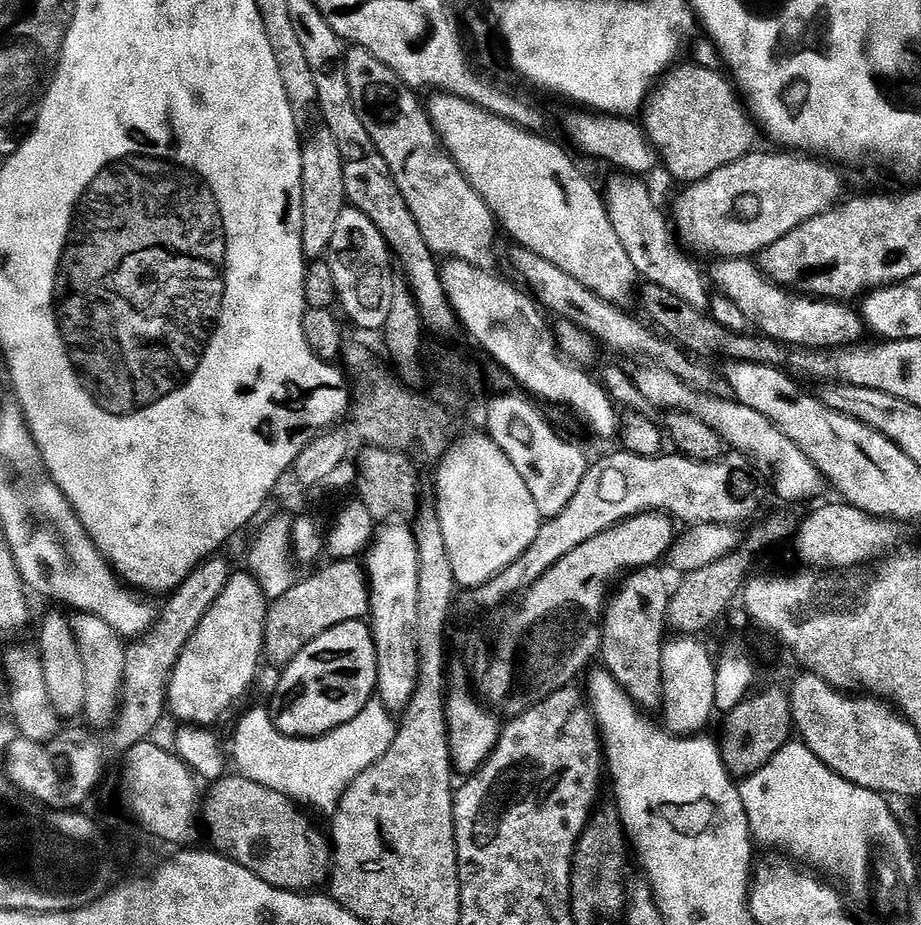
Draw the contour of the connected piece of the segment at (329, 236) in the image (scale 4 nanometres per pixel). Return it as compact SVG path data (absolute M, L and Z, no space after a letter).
M321 127L302 147L302 250L305 261L312 262L332 247L338 214L346 207L344 194L344 156L335 134Z

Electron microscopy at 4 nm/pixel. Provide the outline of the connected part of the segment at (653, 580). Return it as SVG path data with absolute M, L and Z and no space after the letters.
M653 566L638 568L627 573L628 581L616 592L616 597L609 599L606 611L602 616L601 648L599 659L604 660L603 667L612 673L616 681L628 691L629 696L640 705L641 709L659 709L664 698L664 683L662 682L662 654L666 643L668 627L668 604L671 602L674 589L680 584L682 576L671 566Z

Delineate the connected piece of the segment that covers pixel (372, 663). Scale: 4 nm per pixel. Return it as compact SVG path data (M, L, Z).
M363 619L342 622L326 630L318 638L309 640L290 663L283 665L281 672L284 673L281 674L280 685L276 688L277 694L280 695L280 713L276 712L274 716L277 727L289 738L319 738L325 732L340 727L362 713L363 708L377 695L381 677L372 629Z

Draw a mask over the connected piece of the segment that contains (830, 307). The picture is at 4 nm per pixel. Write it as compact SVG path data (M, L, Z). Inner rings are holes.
M720 258L716 264L716 284L742 310L749 325L759 330L772 342L781 340L784 344L811 345L816 350L836 350L841 346L857 343L862 329L859 311L851 312L851 307L840 302L829 302L823 298L800 298L795 300L791 291L785 290L775 280L760 271L759 263L748 258Z

